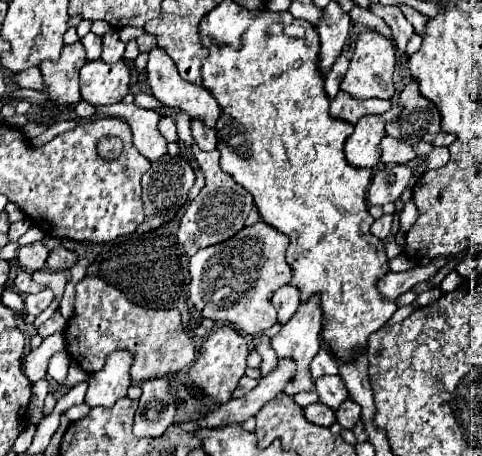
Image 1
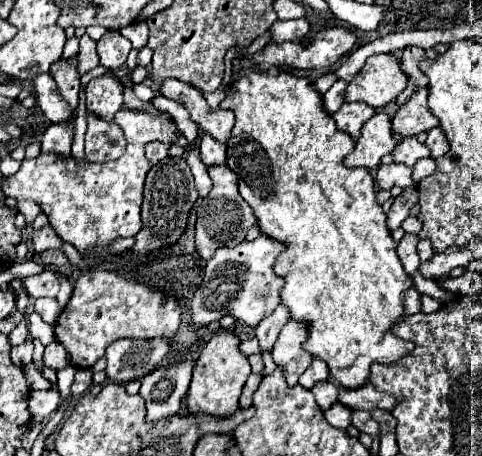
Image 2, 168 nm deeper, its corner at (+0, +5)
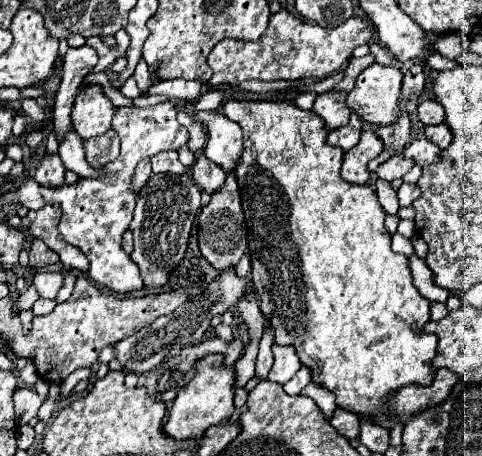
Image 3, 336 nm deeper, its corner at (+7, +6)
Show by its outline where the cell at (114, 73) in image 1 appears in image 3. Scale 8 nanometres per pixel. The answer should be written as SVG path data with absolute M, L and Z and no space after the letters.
M89 85L83 93L75 97L73 103L73 131L85 141L97 135L103 135L111 127L115 107L103 95L99 85Z

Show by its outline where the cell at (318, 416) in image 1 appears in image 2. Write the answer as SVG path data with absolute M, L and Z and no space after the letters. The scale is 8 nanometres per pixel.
M332 404L328 410L324 410L324 418L334 426L334 428L348 428L350 426L350 408L344 404Z

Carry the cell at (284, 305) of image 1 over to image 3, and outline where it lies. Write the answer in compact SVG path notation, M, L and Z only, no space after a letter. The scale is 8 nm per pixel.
M265 327L265 333L261 337L259 343L259 357L257 357L257 377L259 379L267 379L267 373L273 365L273 357L271 357L271 345L273 345L273 333L269 333L269 329Z

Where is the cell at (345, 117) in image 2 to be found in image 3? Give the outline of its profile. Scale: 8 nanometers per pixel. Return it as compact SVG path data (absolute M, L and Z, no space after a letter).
M351 113L351 121L349 125L337 129L337 131L329 131L327 135L327 145L337 145L341 147L343 151L349 151L353 149L359 139L361 139L361 131L363 131L363 123L361 119L357 117L357 113Z

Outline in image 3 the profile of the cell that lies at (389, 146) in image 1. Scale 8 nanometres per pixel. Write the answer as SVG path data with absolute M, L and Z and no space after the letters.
M417 139L417 141L413 141L405 147L403 155L413 157L421 167L425 167L425 165L431 165L431 163L439 161L441 149L435 143L431 143L429 139Z

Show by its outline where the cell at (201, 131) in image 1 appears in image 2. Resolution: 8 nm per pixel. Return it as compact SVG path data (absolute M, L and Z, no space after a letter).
M202 134L200 136L200 156L206 166L224 164L226 162L226 146L222 142L218 142L216 138Z

